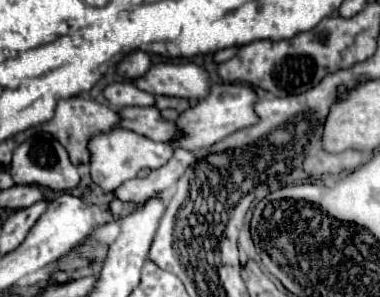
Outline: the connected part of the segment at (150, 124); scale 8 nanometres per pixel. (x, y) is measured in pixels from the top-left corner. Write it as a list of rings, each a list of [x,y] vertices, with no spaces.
[[[122,107],[120,127],[140,133],[152,141],[168,141],[176,135],[174,123],[162,119],[156,107]]]

